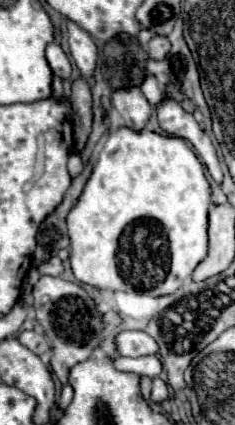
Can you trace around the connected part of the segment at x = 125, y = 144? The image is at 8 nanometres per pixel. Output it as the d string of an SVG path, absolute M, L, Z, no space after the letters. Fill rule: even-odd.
M121 127L121 129L113 131L107 137L107 141L103 145L103 151L97 157L93 173L87 179L79 201L75 203L75 207L71 209L71 213L67 217L67 229L69 229L69 239L71 239L71 257L69 257L69 261L71 261L71 271L73 271L75 279L85 283L85 285L91 285L95 289L121 291L123 285L133 285L133 289L147 291L153 297L173 295L181 287L181 283L191 277L191 273L199 265L199 261L203 261L205 255L207 255L207 207L209 207L209 195L211 195L211 191L209 191L209 183L205 179L203 165L199 163L199 159L195 157L193 149L183 139L157 135L157 133L147 131L147 129L143 129L141 133L135 133L135 131L127 129L127 127Z

